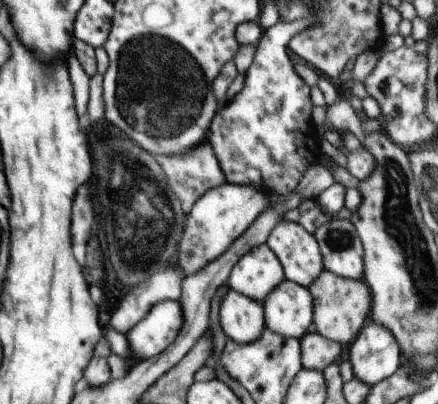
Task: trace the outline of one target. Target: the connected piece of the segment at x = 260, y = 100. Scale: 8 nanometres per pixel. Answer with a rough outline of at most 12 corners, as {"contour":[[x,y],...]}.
{"contour":[[279,20],[207,140],[226,182],[294,193],[317,163],[311,88]]}

